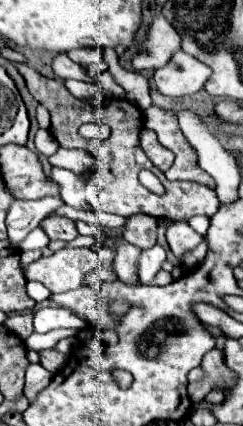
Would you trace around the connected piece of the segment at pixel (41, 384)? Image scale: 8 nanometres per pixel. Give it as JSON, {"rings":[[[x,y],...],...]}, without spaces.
{"rings":[[[31,364],[27,368],[24,394],[28,398],[29,404],[33,404],[39,396],[39,392],[51,384],[51,378],[53,378],[53,374],[49,370],[45,370],[41,364]]]}

